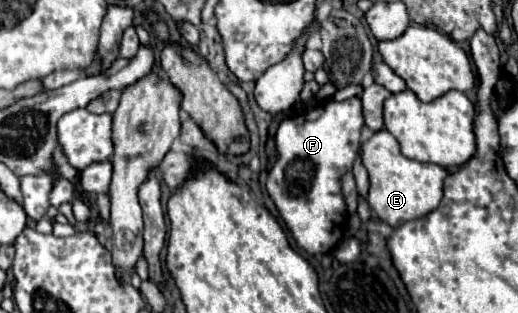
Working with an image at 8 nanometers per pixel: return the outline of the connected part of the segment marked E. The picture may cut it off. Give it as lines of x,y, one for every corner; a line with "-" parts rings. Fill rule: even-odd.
378,130
366,142
362,142
360,156
370,176
370,190
366,200
374,216
382,222
396,228
408,220
416,220
430,214
440,204
442,182
448,172
442,166
424,164
402,156
396,138
388,130

